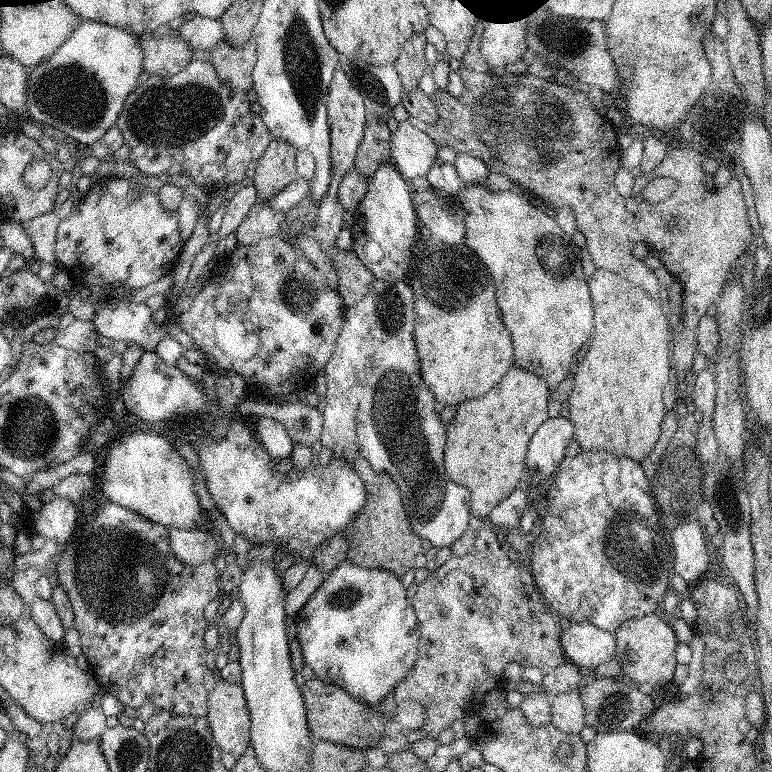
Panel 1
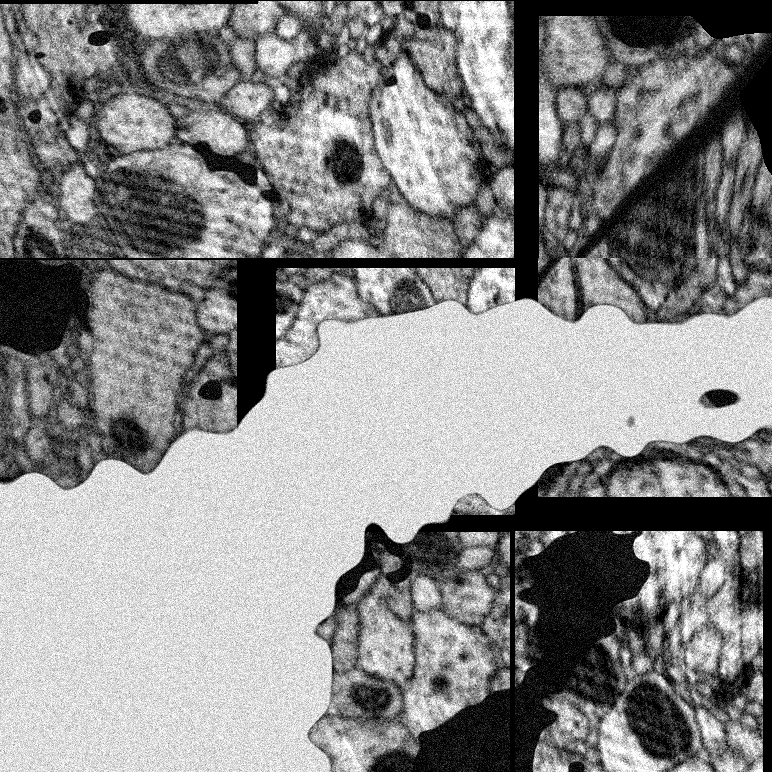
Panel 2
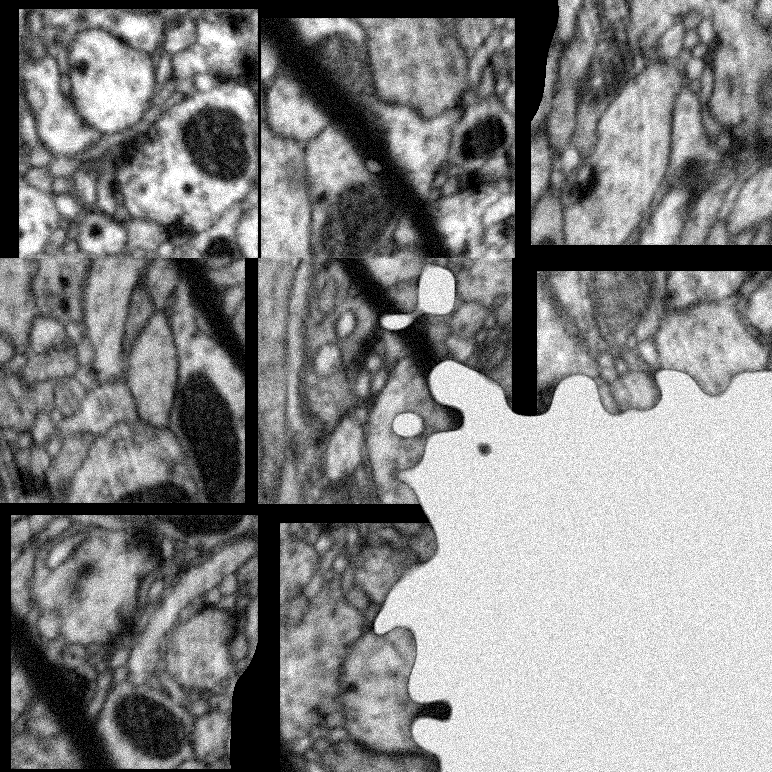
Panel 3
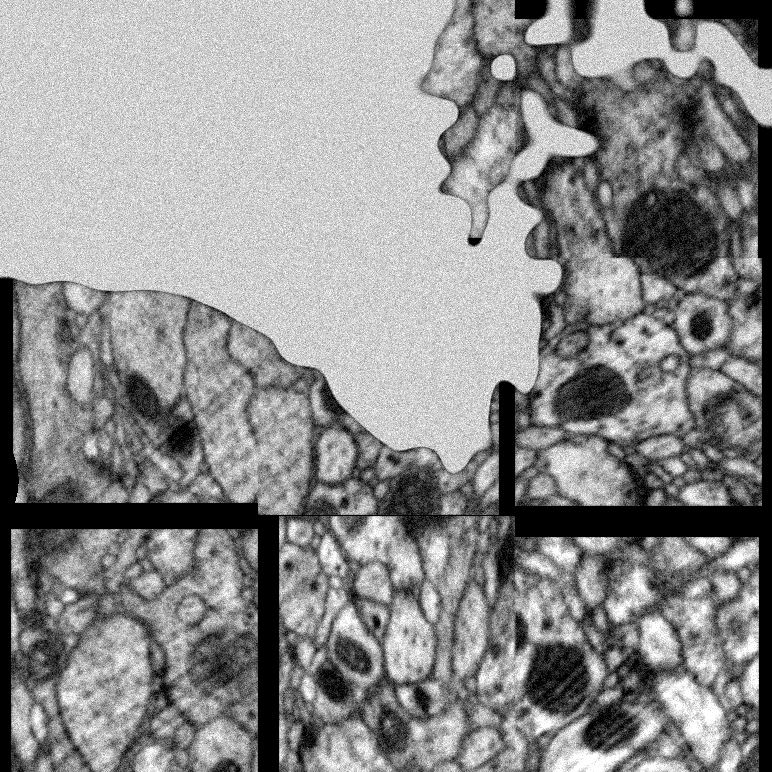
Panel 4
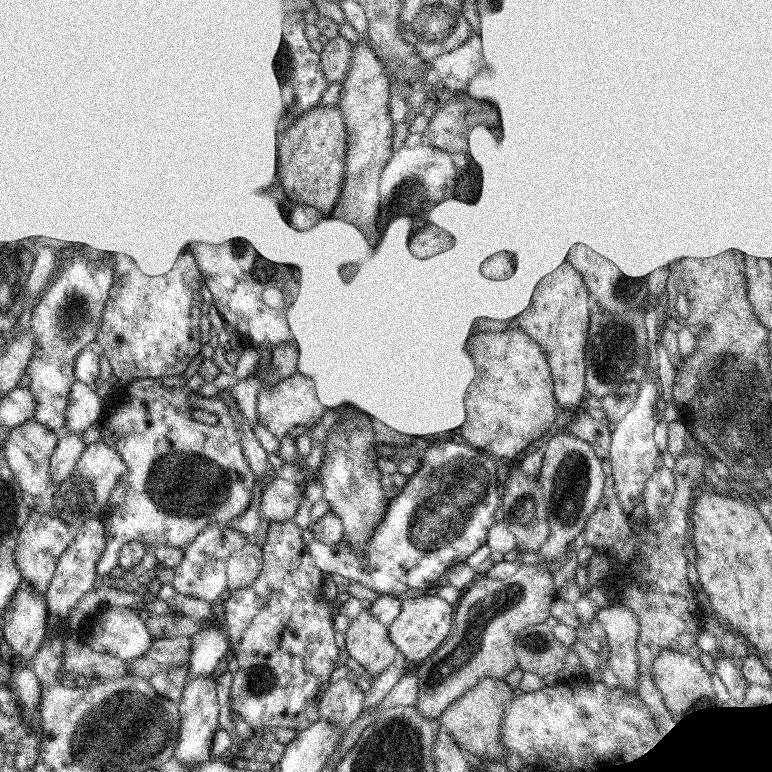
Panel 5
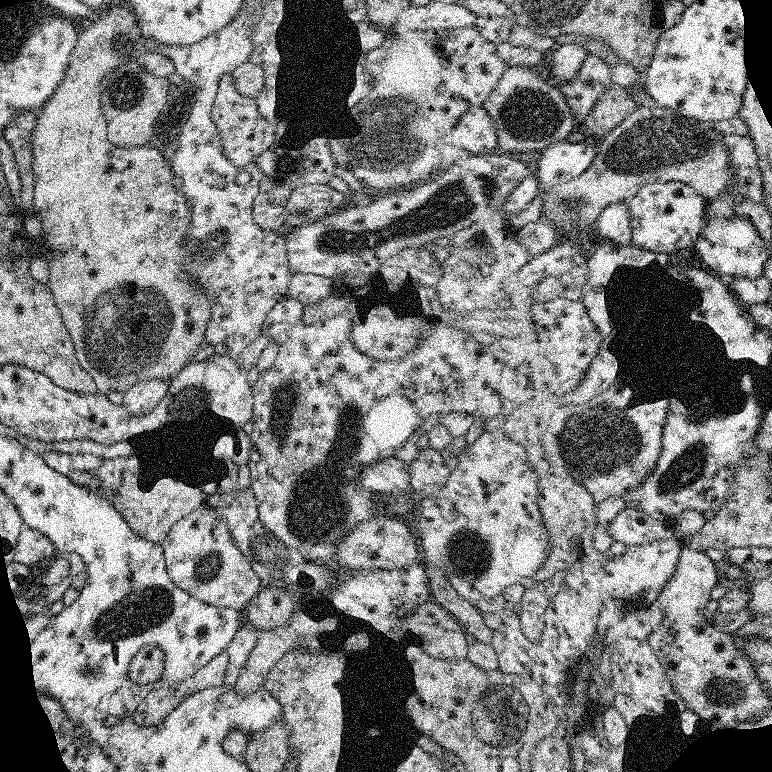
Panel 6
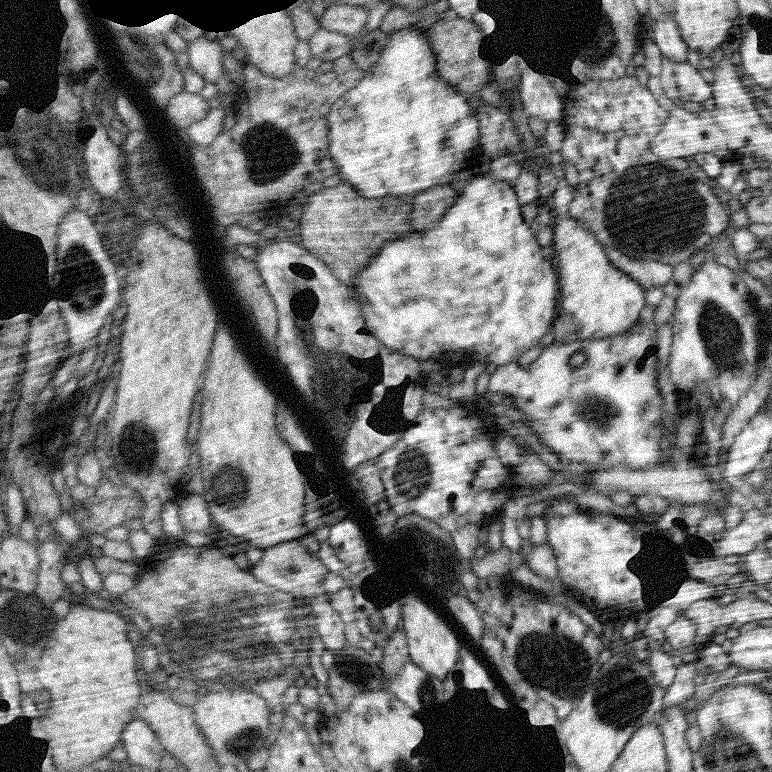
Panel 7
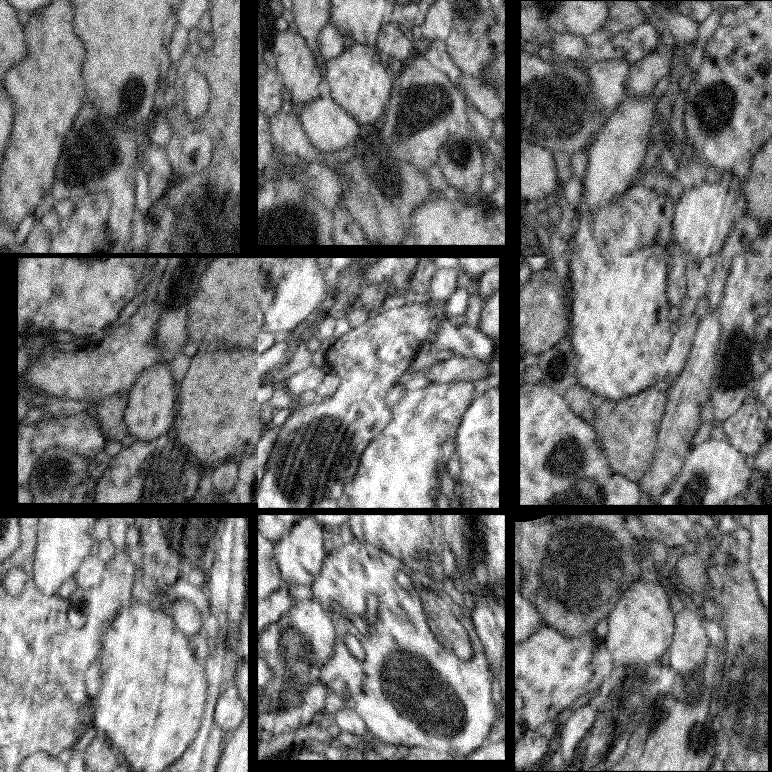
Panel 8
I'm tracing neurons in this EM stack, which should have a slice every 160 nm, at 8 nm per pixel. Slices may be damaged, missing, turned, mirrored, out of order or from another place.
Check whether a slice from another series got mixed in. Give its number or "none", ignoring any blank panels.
6

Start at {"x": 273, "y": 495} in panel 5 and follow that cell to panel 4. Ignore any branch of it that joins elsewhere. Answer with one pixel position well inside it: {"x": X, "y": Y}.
{"x": 534, "y": 437}

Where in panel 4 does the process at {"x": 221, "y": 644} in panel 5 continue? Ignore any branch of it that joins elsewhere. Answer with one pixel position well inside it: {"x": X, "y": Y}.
{"x": 658, "y": 647}

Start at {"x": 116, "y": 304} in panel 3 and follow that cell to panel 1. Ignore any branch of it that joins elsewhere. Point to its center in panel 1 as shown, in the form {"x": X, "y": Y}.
{"x": 387, "y": 217}

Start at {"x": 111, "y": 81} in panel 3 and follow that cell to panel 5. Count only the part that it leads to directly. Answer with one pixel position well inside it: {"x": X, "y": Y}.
{"x": 150, "y": 326}

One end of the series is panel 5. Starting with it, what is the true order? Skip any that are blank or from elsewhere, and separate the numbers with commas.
5, 8, 4, 7, 2, 1, 3

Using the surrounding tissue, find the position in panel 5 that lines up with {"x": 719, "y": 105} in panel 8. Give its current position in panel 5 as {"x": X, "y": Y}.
{"x": 266, "y": 686}

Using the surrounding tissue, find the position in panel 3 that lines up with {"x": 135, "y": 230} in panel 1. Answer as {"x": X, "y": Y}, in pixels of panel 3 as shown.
{"x": 91, "y": 578}

